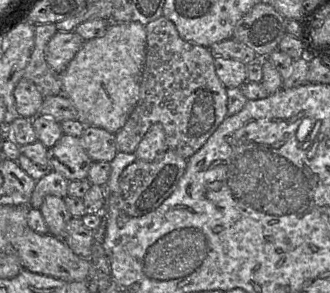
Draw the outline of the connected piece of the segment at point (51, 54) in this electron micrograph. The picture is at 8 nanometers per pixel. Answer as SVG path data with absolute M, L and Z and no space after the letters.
M57 31L45 49L47 63L57 74L61 74L84 42L85 40L75 31Z

